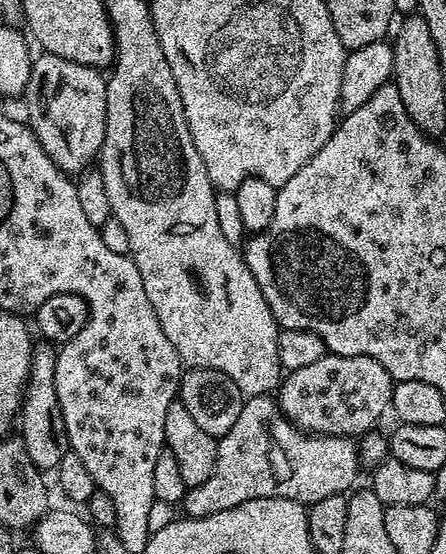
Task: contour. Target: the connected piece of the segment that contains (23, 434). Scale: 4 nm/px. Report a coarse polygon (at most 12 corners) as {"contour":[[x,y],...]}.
{"contour":[[33,346],[18,438],[42,473],[69,451],[57,348]]}

